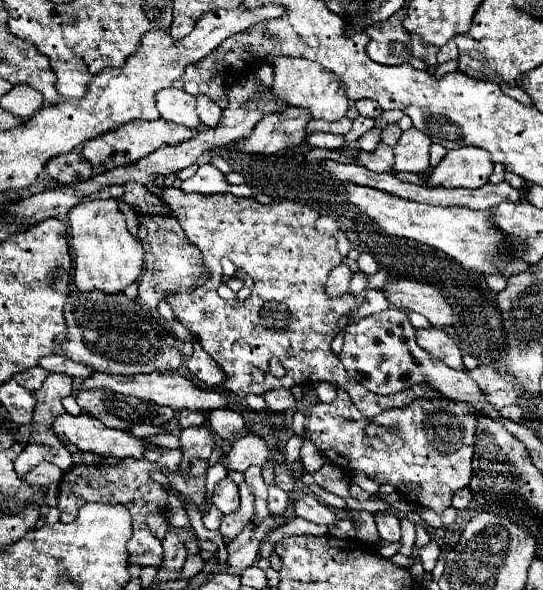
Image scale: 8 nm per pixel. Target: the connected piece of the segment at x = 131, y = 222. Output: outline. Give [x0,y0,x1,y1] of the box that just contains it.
[119,200,139,236]

